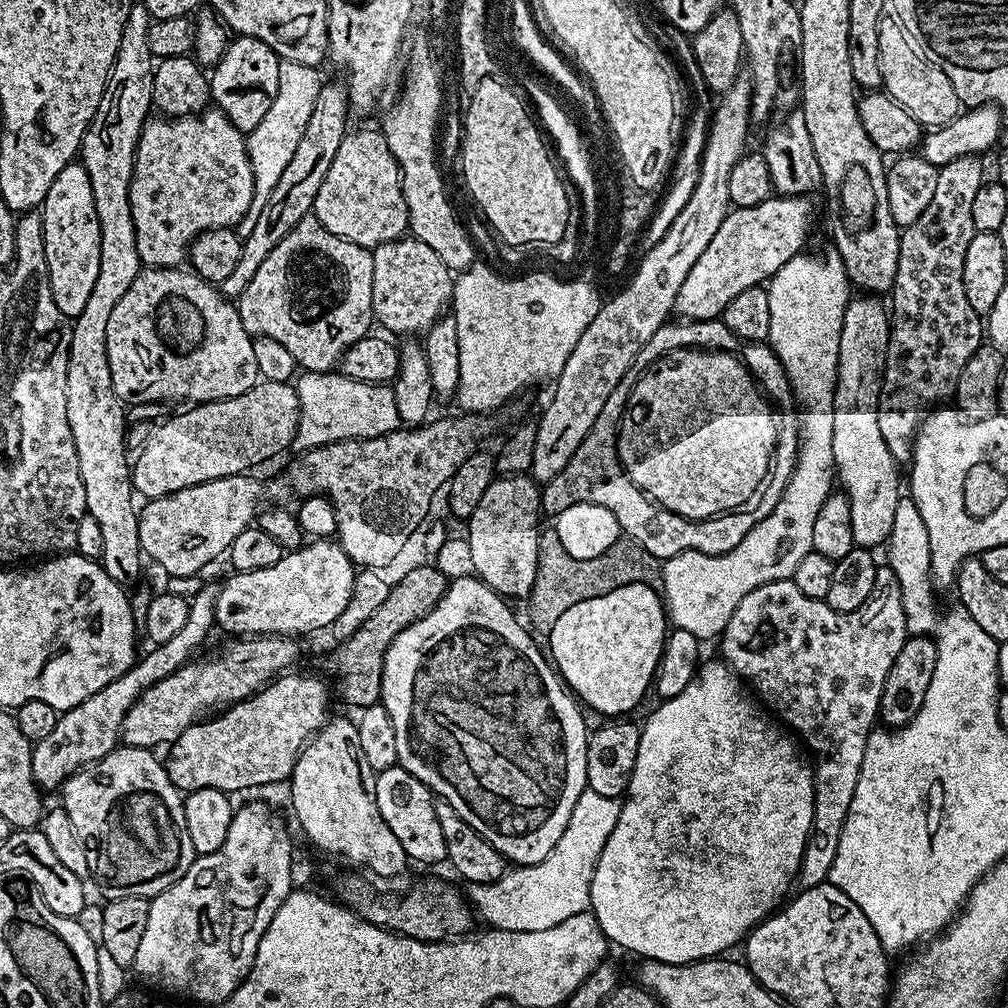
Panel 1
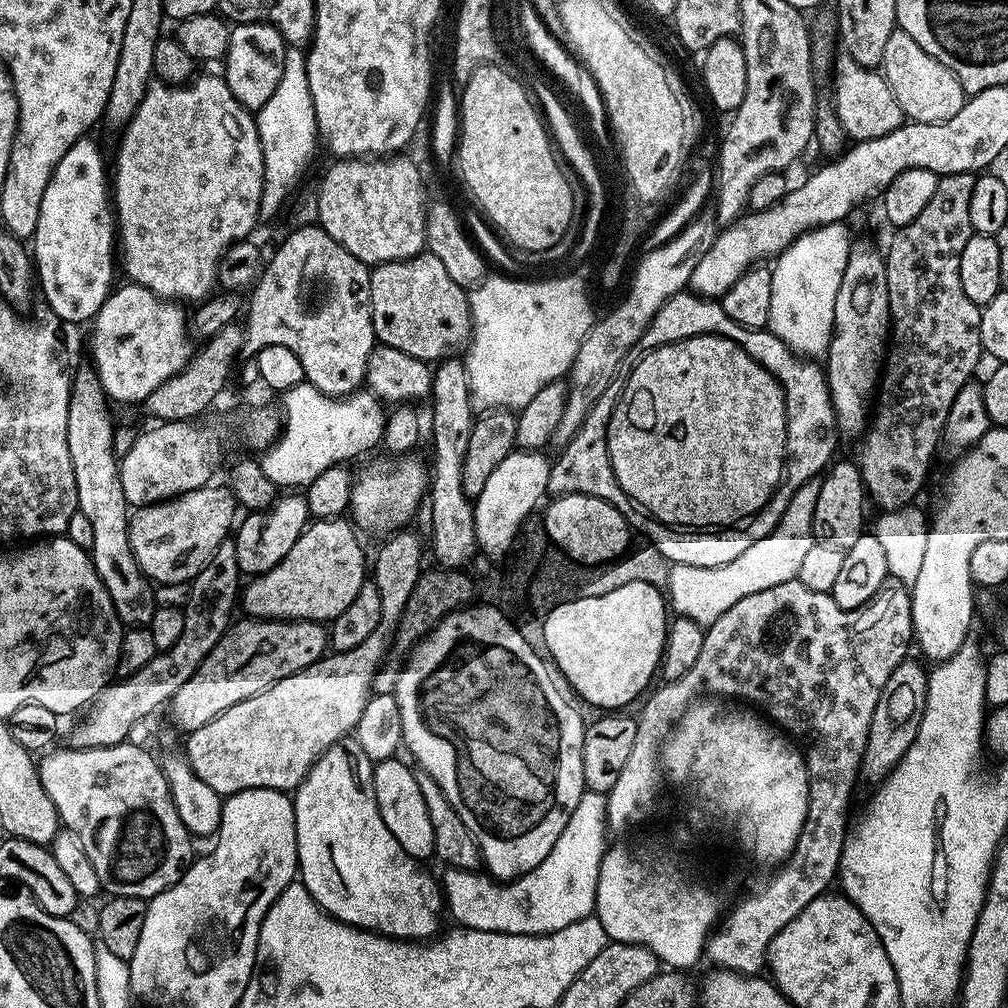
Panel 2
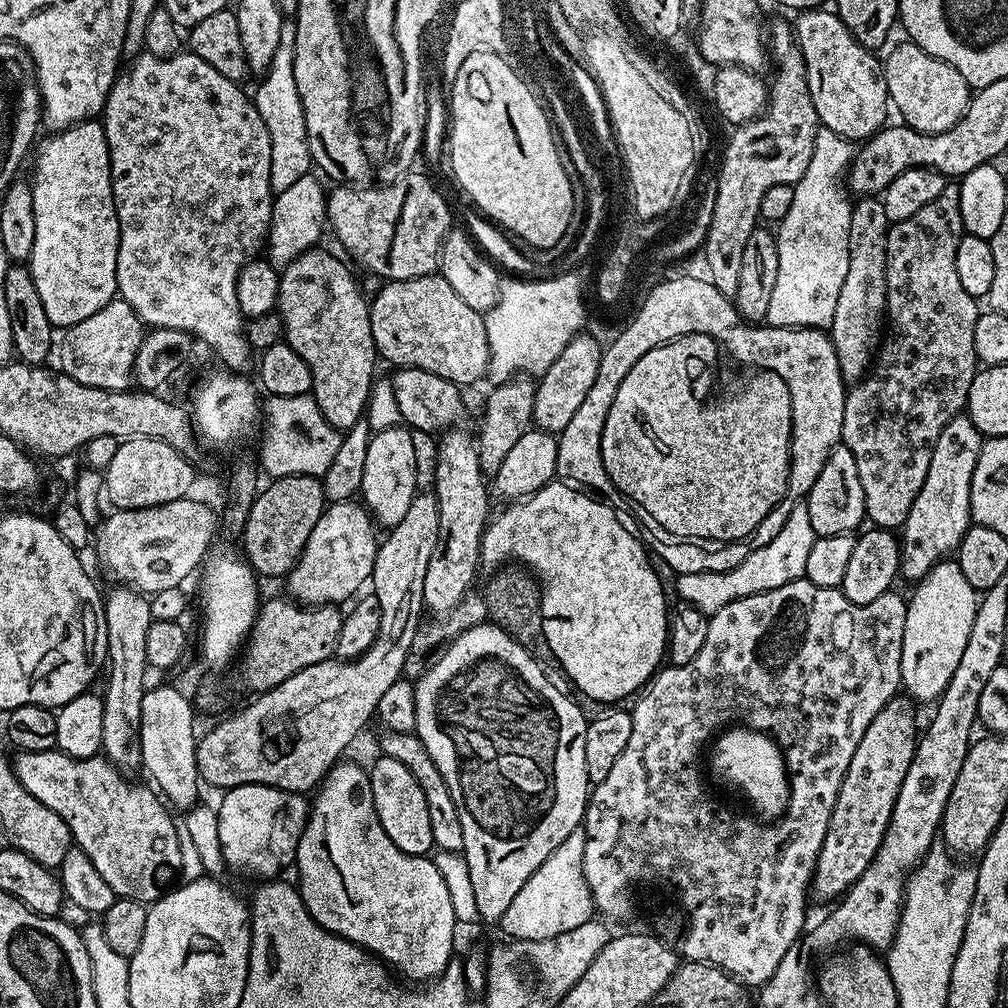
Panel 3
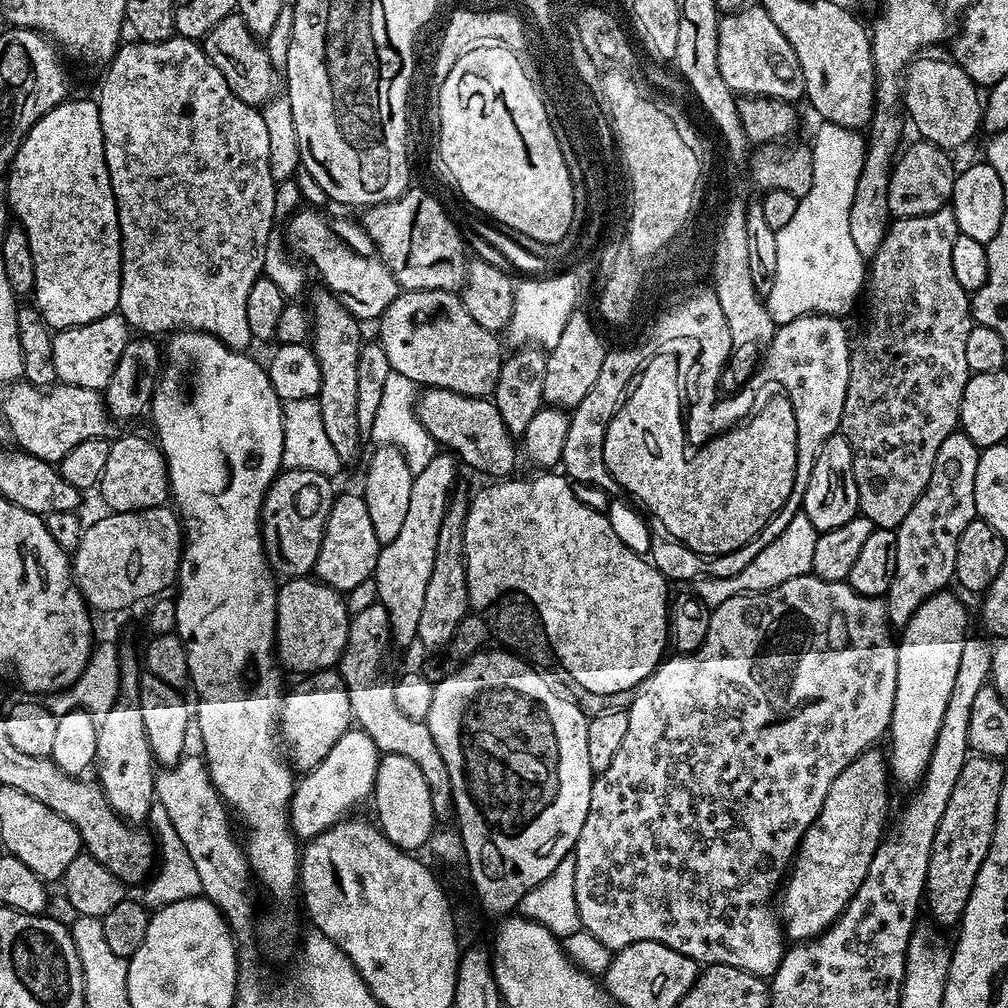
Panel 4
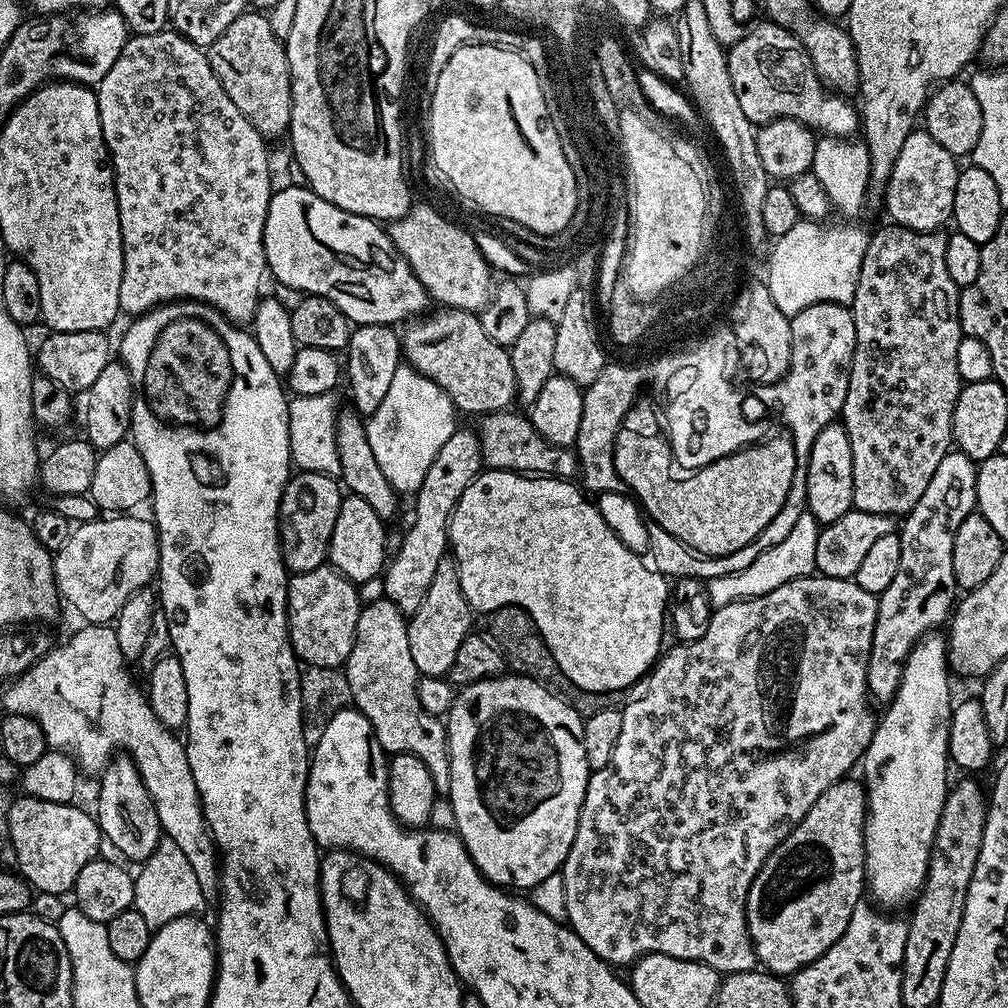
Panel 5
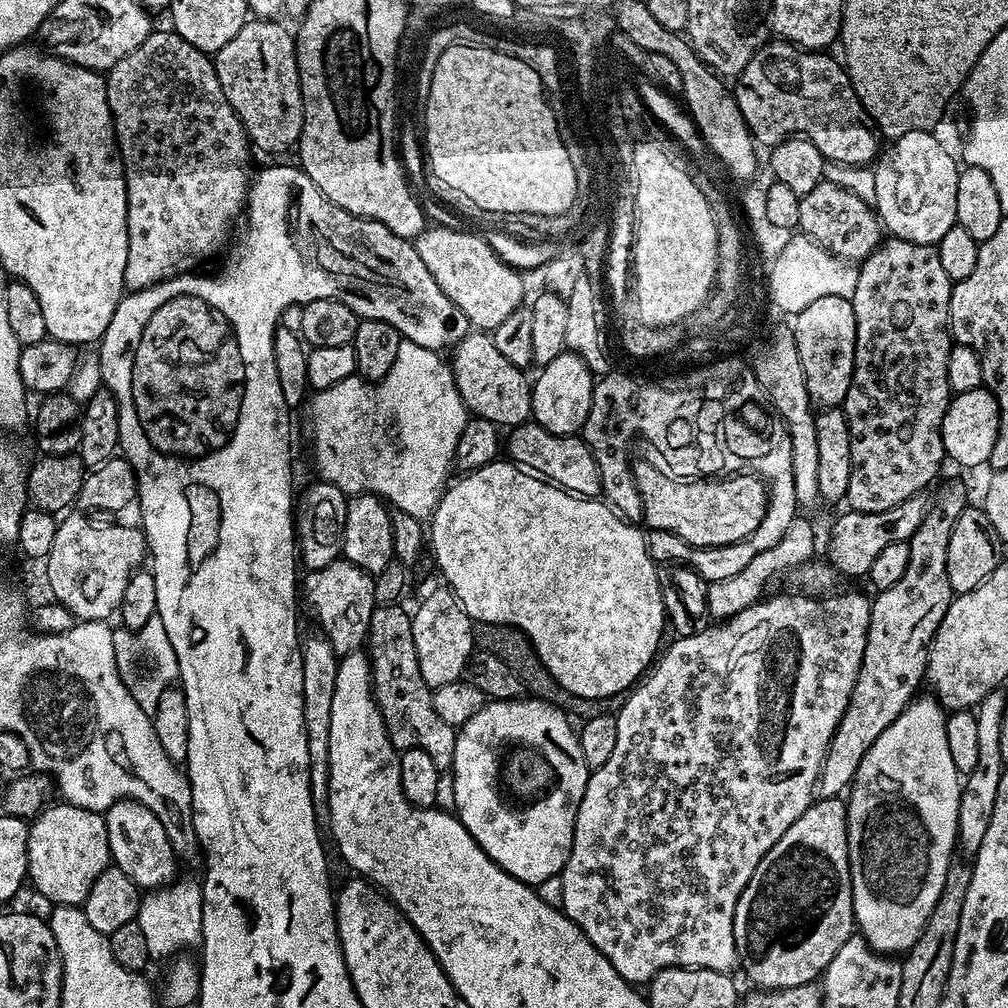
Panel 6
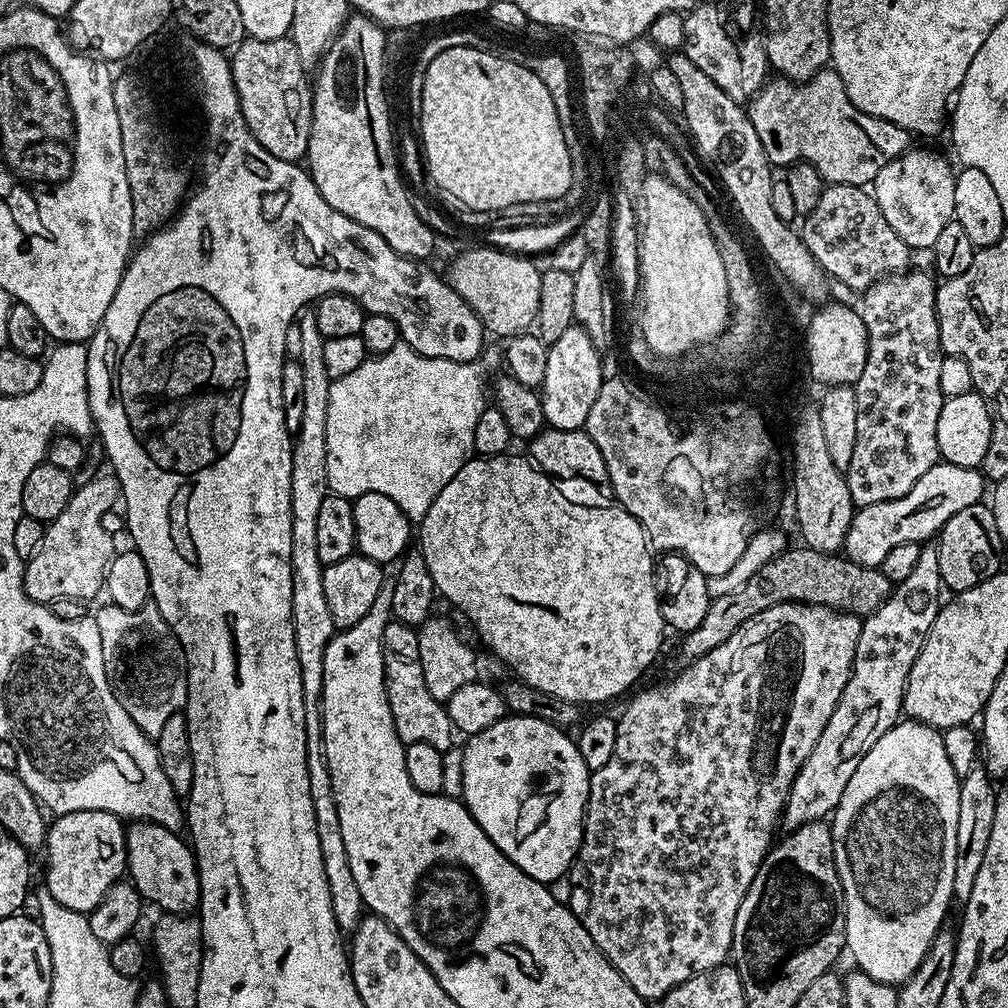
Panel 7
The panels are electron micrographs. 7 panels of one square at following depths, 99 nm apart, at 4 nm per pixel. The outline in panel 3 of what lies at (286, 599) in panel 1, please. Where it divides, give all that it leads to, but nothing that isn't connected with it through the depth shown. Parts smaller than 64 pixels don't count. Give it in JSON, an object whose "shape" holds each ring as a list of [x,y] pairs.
{"shape":[[[356,500],[329,503],[314,530],[310,530],[310,538],[298,562],[286,577],[287,595],[305,606],[340,606],[343,600],[351,601],[361,591],[359,588],[369,583],[374,570],[378,547],[375,531],[374,521],[363,503]]]}

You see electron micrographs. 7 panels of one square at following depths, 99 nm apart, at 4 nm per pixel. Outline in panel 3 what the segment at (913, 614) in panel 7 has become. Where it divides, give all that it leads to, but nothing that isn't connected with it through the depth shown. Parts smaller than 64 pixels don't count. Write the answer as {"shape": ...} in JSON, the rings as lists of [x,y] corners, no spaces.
{"shape":[[[966,414],[950,418],[946,426],[942,426],[942,434],[938,434],[938,442],[934,442],[934,450],[930,454],[930,470],[926,470],[926,482],[922,482],[922,490],[918,490],[918,498],[914,498],[914,506],[910,506],[910,514],[902,529],[902,559],[899,575],[911,582],[919,582],[933,566],[941,560],[951,557],[959,548],[966,530],[973,523],[970,510],[970,486],[974,478],[974,466],[978,462],[978,454],[982,450],[985,437],[974,426],[974,422]]]}

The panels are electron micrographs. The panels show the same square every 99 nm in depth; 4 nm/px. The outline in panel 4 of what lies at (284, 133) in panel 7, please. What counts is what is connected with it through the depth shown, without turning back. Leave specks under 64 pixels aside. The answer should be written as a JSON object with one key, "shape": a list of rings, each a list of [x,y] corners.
{"shape":[[[239,14],[222,18],[222,22],[214,26],[214,30],[202,37],[202,47],[210,62],[218,66],[218,74],[226,78],[226,86],[230,86],[230,90],[238,98],[242,98],[242,102],[263,106],[272,99],[277,91],[278,69],[270,62],[267,47],[248,29],[246,22],[242,22]]]}

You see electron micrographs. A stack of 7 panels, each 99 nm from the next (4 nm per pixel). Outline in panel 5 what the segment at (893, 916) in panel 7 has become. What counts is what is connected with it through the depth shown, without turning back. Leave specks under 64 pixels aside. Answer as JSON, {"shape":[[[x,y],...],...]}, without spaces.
{"shape":[[[939,631],[927,632],[910,650],[896,696],[883,709],[884,717],[879,717],[870,746],[862,757],[862,783],[868,793],[868,813],[864,823],[864,879],[870,896],[872,892],[873,898],[877,900],[873,901],[884,910],[900,910],[896,908],[903,904],[911,905],[928,876],[936,831],[950,791],[948,723],[952,720],[954,699],[948,676],[947,639]]]}

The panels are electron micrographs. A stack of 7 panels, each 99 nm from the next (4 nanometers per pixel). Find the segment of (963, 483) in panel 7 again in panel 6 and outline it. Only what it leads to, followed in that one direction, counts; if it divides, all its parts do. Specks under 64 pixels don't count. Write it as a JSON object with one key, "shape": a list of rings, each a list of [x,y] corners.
{"shape":[[[917,494],[906,502],[898,502],[898,506],[890,506],[890,510],[882,510],[878,514],[845,511],[845,516],[840,516],[833,522],[832,533],[828,536],[828,563],[841,577],[867,577],[870,566],[874,566],[874,558],[878,558],[884,547],[890,546],[890,542],[908,540],[914,530],[918,530],[930,507],[929,501],[924,501],[924,498],[923,495]]]}

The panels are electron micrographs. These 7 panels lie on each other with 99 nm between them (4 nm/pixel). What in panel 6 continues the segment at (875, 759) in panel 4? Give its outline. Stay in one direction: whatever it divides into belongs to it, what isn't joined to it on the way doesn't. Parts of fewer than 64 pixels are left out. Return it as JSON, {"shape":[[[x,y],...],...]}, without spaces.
{"shape":[[[820,798],[770,846],[762,862],[758,862],[758,870],[754,870],[746,890],[742,890],[734,910],[736,950],[749,982],[757,989],[802,986],[823,977],[830,958],[854,935],[855,923],[848,857],[848,806],[840,798]]]}

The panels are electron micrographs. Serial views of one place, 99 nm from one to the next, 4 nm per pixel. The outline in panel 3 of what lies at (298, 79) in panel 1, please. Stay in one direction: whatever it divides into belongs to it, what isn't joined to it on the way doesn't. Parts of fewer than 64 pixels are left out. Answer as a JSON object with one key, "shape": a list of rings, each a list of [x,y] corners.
{"shape":[[[285,22],[282,38],[278,38],[278,50],[274,62],[263,73],[260,85],[254,92],[254,103],[266,130],[270,134],[270,186],[273,193],[289,189],[298,178],[302,178],[313,167],[310,146],[306,138],[306,118],[302,114],[302,98],[298,98],[298,82],[294,82],[294,42],[296,25]]]}

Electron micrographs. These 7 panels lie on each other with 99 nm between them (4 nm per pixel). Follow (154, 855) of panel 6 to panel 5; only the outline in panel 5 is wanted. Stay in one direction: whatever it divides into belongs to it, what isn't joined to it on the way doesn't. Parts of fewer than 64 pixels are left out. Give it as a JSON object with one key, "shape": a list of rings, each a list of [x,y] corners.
{"shape":[[[117,754],[111,757],[104,771],[99,773],[98,780],[100,789],[96,792],[94,815],[100,826],[101,837],[107,843],[109,840],[125,856],[125,861],[143,862],[150,859],[159,844],[162,829],[150,790],[146,790],[146,782],[136,769],[131,755]]]}

